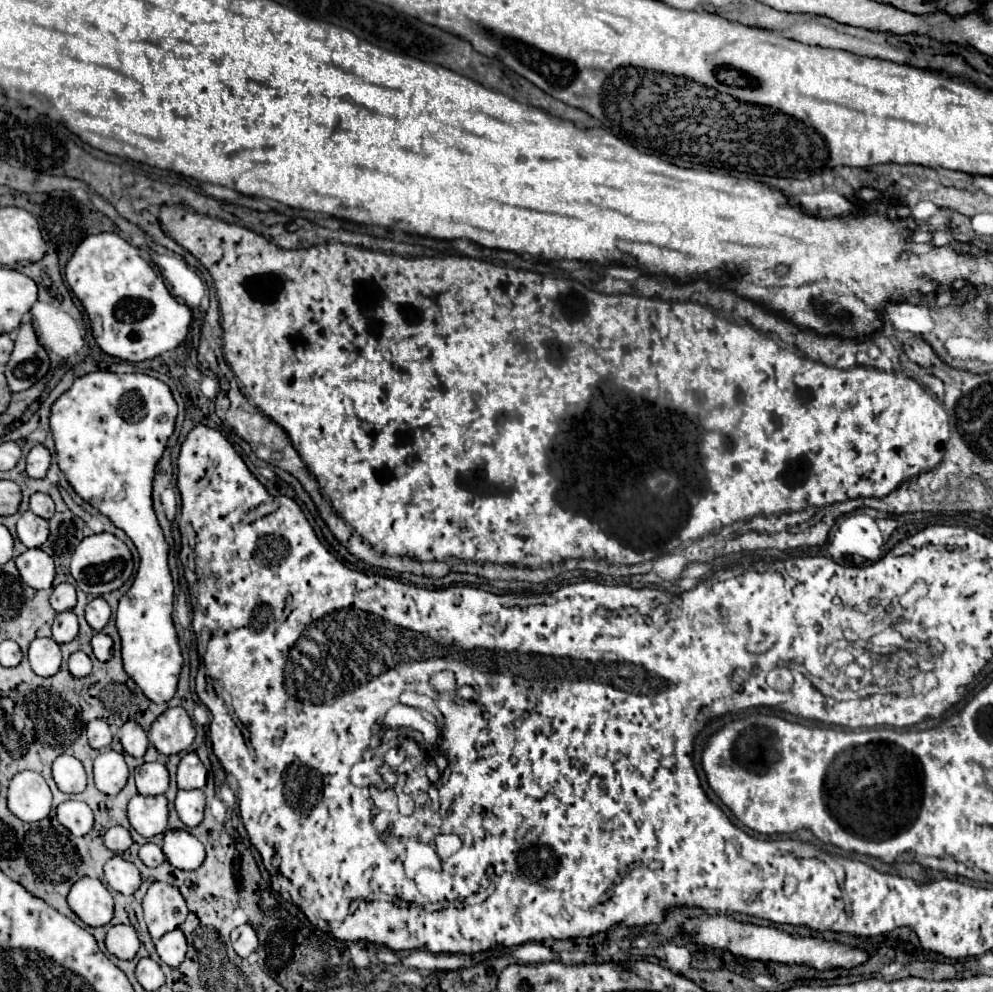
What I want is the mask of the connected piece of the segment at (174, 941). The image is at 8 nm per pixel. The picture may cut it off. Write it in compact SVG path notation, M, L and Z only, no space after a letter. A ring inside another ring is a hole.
M180 929L166 933L162 939L156 941L156 949L158 949L158 955L164 963L168 963L170 967L178 967L186 957L184 933Z

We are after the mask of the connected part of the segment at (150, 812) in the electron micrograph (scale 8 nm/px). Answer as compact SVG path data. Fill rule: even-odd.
M134 795L128 803L128 819L130 819L130 825L142 837L150 839L158 833L164 833L168 825L166 797L164 795L156 795L156 797Z

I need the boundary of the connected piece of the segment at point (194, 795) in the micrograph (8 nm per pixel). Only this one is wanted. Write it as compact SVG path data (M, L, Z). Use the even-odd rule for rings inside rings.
M200 789L178 791L176 813L188 827L196 827L204 815L204 793Z

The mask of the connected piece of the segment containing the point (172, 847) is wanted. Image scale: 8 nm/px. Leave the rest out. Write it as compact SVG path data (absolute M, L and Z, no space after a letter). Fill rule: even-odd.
M166 831L162 851L176 869L198 869L204 861L204 845L188 831Z

